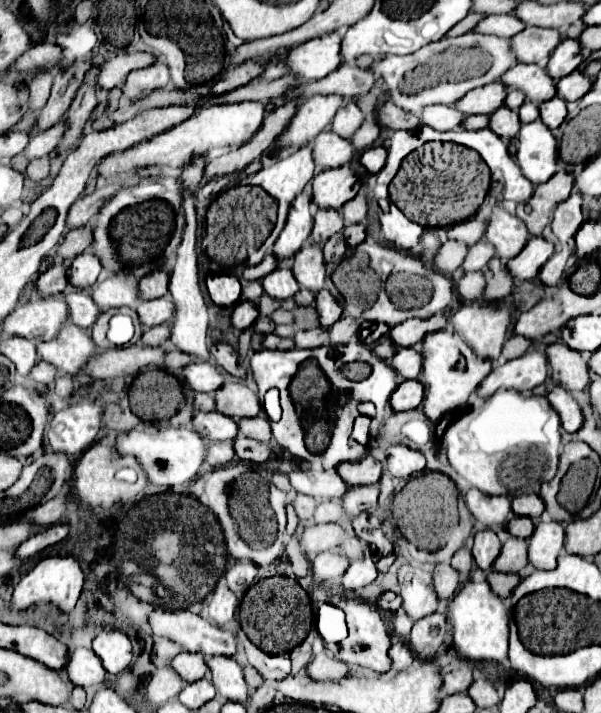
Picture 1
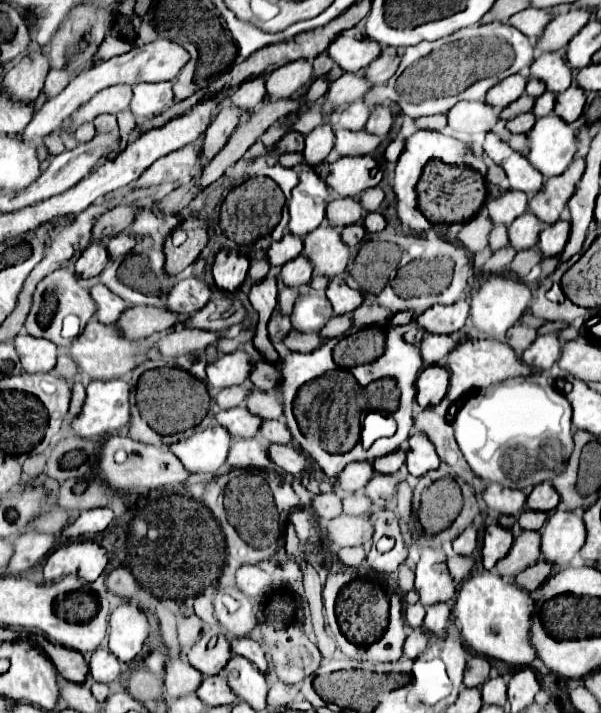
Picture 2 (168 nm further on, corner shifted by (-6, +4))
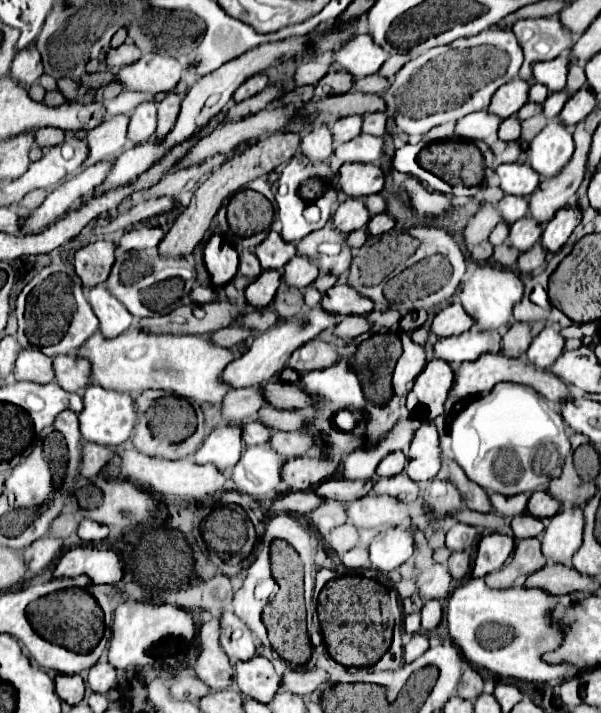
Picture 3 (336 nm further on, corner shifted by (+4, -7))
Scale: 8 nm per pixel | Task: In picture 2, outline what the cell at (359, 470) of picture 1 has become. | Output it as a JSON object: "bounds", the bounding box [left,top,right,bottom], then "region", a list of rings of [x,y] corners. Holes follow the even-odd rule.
{"bounds":[372,449,406,475],"region":[[[398,449],[398,451],[394,451],[394,453],[388,453],[388,455],[380,457],[380,459],[374,459],[372,465],[374,465],[374,471],[388,475],[388,473],[398,471],[404,461],[406,461],[406,453],[404,453],[402,449]]]}

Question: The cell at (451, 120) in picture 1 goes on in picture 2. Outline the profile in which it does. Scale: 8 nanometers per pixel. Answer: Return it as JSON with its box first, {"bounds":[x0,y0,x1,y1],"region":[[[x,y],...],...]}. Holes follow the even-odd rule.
{"bounds":[448,101,500,135],"region":[[[460,101],[448,113],[448,129],[458,135],[484,135],[498,123],[500,109],[476,101]]]}

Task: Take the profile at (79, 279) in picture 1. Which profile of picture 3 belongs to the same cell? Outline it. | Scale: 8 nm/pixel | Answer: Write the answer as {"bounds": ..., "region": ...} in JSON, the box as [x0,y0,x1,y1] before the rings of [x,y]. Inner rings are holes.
{"bounds":[118,224,166,250],"region":[[[150,224],[150,226],[142,226],[142,228],[134,228],[134,230],[126,232],[126,234],[120,238],[118,246],[124,248],[124,250],[156,248],[156,246],[162,242],[164,236],[166,236],[166,232],[164,232],[162,226]]]}

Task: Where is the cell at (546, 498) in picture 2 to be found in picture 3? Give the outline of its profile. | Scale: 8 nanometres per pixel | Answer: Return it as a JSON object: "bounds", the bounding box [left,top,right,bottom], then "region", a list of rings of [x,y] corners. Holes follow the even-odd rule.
{"bounds":[528,492,560,518],"region":[[[534,492],[528,502],[528,512],[536,518],[552,518],[560,510],[560,502],[548,492]]]}

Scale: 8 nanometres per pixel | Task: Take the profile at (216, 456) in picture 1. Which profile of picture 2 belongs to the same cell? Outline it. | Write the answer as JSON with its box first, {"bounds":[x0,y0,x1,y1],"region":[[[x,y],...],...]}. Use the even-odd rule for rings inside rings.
{"bounds":[226,435,274,469],"region":[[[256,435],[252,439],[238,439],[230,445],[230,453],[226,465],[230,467],[258,467],[258,469],[274,469],[274,463],[266,455],[264,437]]]}

